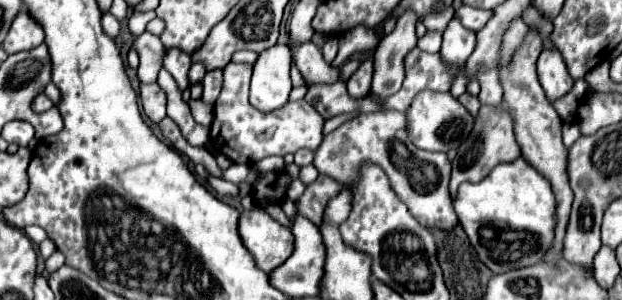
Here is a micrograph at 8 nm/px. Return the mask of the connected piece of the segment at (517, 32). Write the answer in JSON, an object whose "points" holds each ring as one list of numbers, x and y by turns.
{"points":[[519,17,519,19,515,19,515,21,511,23,511,27,509,27,509,31,505,33,505,39,503,39,501,65,505,65,505,63,509,61,509,57,513,55,515,47,519,47,519,45,521,45,521,41,523,41,525,33,527,33,527,25,525,25,525,21,523,21,521,17]]}

